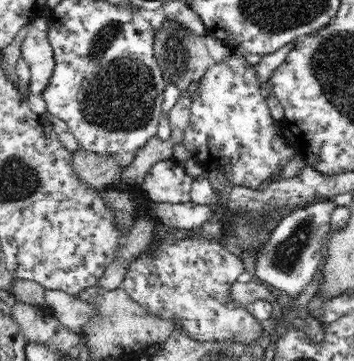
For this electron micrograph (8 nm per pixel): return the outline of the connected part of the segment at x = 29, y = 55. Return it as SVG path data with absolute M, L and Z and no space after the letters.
M42 17L34 19L20 45L22 59L30 66L31 79L28 82L30 94L41 95L53 77L56 60L49 42L49 20Z

